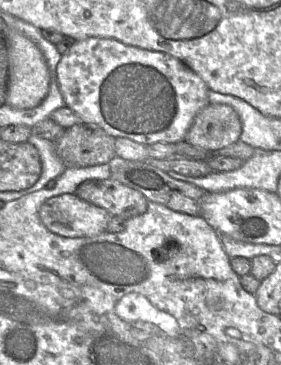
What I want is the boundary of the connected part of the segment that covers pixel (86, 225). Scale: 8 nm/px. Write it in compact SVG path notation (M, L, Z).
M69 193L46 200L40 207L39 216L48 230L69 238L101 234L112 218L105 209Z

